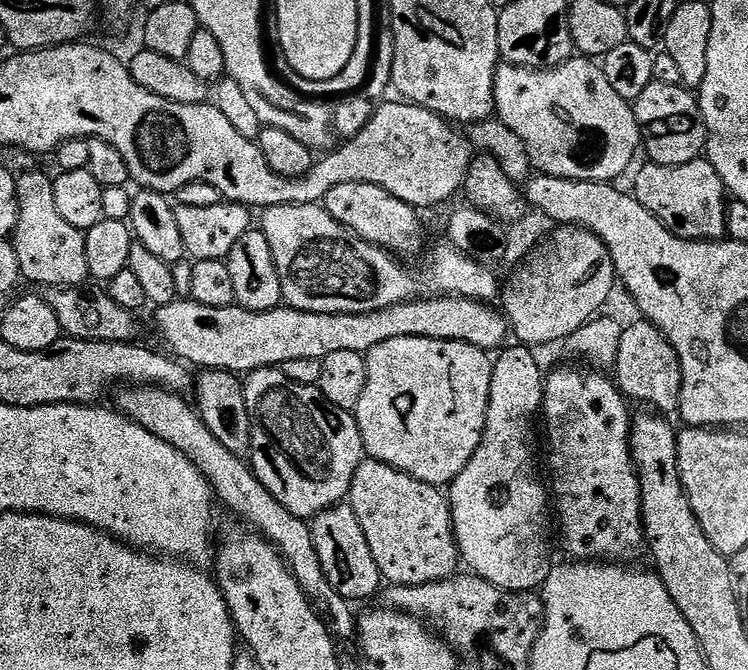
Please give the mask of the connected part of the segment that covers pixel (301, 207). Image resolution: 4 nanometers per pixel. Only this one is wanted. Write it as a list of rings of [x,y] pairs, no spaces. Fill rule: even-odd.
[[[291,204],[290,206],[270,206],[263,209],[258,220],[259,231],[263,232],[270,250],[274,254],[274,266],[280,279],[280,295],[283,303],[290,308],[318,314],[366,314],[374,310],[386,310],[386,306],[415,300],[427,294],[433,296],[469,296],[472,300],[492,302],[501,295],[502,284],[491,267],[479,264],[466,254],[459,252],[451,243],[436,244],[427,253],[424,273],[415,276],[407,272],[405,265],[393,254],[378,245],[364,241],[332,217],[320,204]]]

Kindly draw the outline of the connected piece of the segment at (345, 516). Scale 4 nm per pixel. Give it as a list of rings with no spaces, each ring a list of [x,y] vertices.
[[[351,503],[335,504],[333,508],[322,510],[312,517],[310,527],[322,570],[326,570],[326,578],[330,578],[330,586],[334,586],[338,594],[345,596],[349,602],[357,602],[368,600],[376,591],[376,595],[381,591],[378,562],[374,562],[374,554],[370,554],[370,542],[366,542],[362,522],[358,522],[358,514],[354,514]]]

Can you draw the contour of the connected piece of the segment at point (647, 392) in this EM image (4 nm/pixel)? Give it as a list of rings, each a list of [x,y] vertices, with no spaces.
[[[636,318],[625,327],[622,342],[618,342],[618,358],[614,365],[616,387],[629,401],[649,404],[660,414],[679,413],[682,394],[682,366],[674,346],[649,320]]]

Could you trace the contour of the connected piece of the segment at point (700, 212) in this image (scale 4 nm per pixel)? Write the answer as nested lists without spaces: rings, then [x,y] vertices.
[[[707,158],[691,160],[682,166],[662,166],[651,162],[645,165],[636,176],[634,195],[638,203],[658,218],[658,222],[687,240],[725,239],[730,196],[718,170],[714,170]]]

